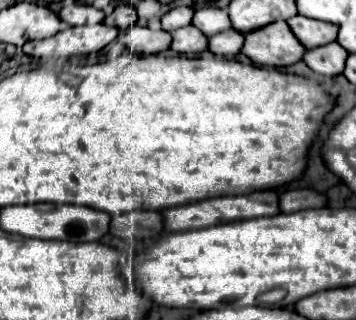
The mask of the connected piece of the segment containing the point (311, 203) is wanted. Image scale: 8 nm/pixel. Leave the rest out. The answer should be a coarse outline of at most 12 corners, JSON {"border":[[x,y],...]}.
{"border":[[292,189],[278,199],[282,213],[326,205],[322,193]]}

